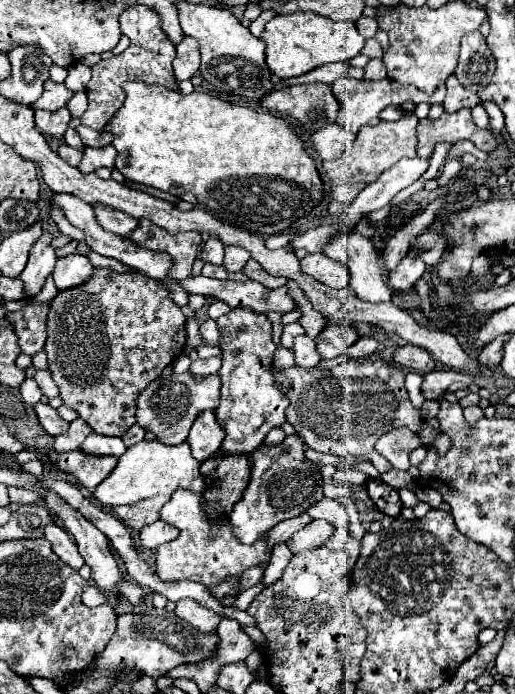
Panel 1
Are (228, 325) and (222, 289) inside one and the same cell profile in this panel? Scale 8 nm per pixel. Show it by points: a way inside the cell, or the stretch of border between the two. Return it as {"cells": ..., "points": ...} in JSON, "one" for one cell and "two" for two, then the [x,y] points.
{"cells":"two","points":[[232,309],[247,308],[249,309],[249,311],[255,312],[257,315],[267,315]]}

